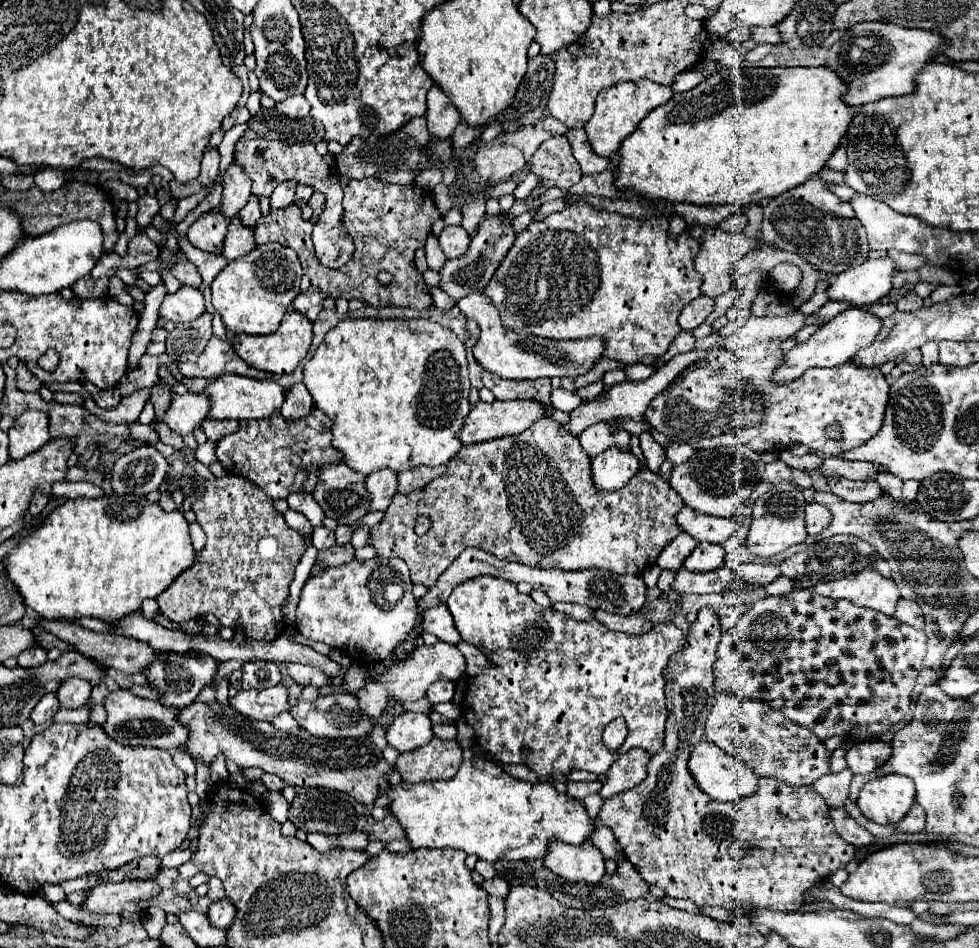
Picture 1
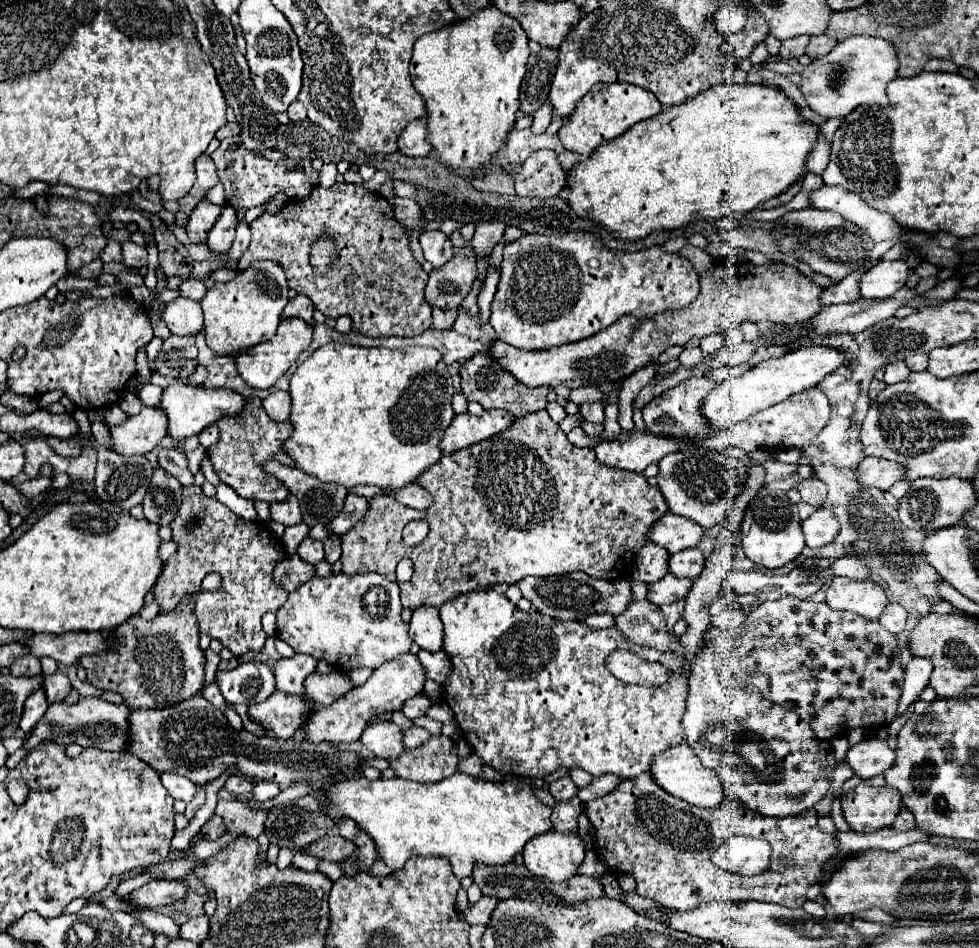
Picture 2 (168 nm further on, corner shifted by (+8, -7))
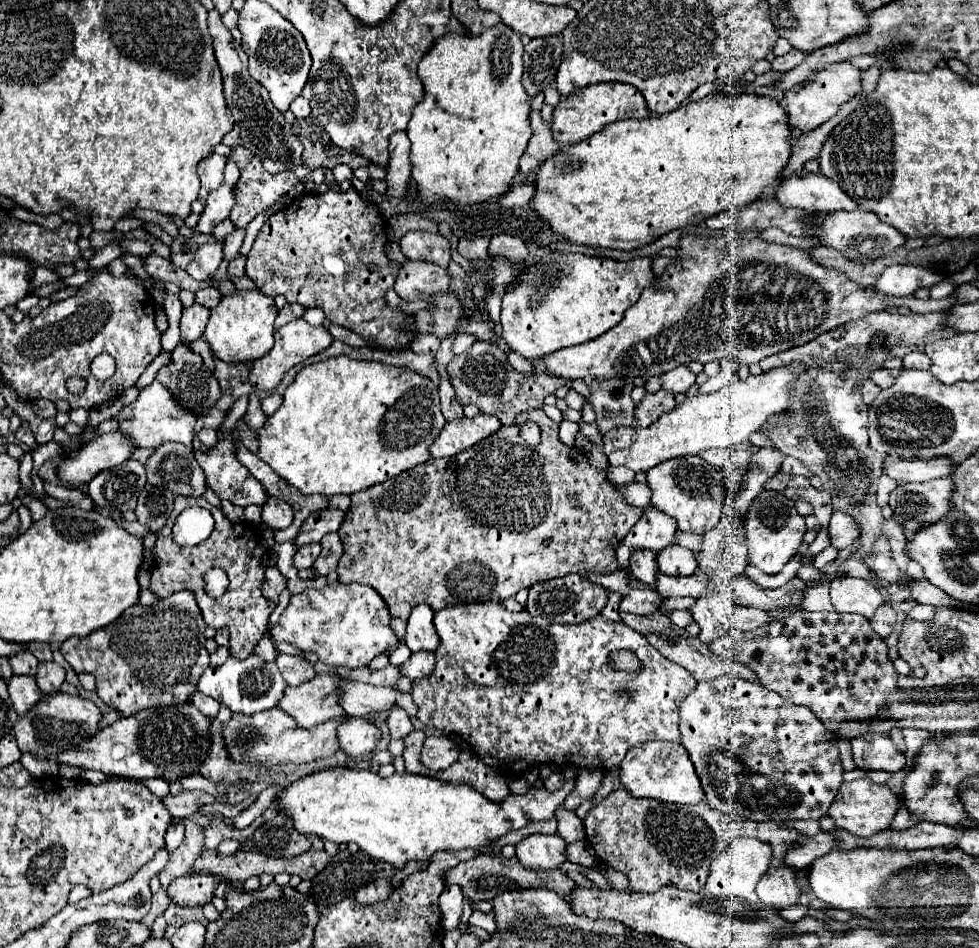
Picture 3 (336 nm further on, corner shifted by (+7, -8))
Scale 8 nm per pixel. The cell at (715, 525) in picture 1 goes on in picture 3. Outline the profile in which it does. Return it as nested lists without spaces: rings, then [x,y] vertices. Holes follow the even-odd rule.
[[[648,507],[640,517],[640,521],[630,529],[630,533],[616,549],[620,567],[628,567],[630,555],[638,549],[662,551],[674,545],[676,533],[678,533],[678,525],[674,525],[674,519],[666,517],[664,513],[658,513],[658,509],[654,507]]]

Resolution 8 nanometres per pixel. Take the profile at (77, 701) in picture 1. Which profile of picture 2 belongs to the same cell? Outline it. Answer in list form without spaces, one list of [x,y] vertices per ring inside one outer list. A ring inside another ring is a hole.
[[[57,670],[53,674],[43,674],[43,690],[51,704],[63,702],[71,690],[71,684],[69,684],[69,678],[61,670]]]

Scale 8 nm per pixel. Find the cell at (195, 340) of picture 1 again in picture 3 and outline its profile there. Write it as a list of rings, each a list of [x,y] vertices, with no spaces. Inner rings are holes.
[[[186,343],[178,345],[174,351],[172,351],[172,361],[168,365],[164,365],[160,371],[158,371],[158,381],[162,381],[170,393],[174,395],[174,399],[194,411],[194,413],[200,413],[200,415],[206,415],[208,409],[216,403],[216,399],[220,397],[220,385],[216,381],[216,377],[212,375],[212,371],[208,371],[202,363],[202,357],[198,353],[194,353]]]

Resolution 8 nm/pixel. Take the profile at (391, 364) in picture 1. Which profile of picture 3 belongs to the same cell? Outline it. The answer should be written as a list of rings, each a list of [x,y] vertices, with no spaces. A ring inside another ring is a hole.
[[[334,355],[326,361],[318,361],[318,363],[312,363],[312,365],[306,365],[304,369],[300,369],[294,377],[294,381],[286,387],[286,393],[284,393],[284,403],[280,405],[280,409],[268,417],[266,425],[258,431],[258,443],[260,443],[260,449],[258,449],[258,457],[262,461],[266,461],[282,479],[286,479],[288,483],[292,483],[294,487],[298,487],[304,495],[312,495],[312,493],[322,493],[322,495],[336,495],[336,493],[346,493],[346,495],[354,495],[362,489],[368,489],[372,485],[378,485],[386,479],[392,479],[420,463],[426,463],[430,461],[430,451],[428,447],[438,439],[442,427],[446,425],[446,419],[440,411],[440,397],[438,397],[438,385],[432,383],[432,379],[416,373],[416,371],[410,371],[410,369],[402,369],[402,367],[396,367],[396,365],[388,365],[388,363],[378,363],[378,361],[356,361],[356,359],[350,359],[346,355]]]

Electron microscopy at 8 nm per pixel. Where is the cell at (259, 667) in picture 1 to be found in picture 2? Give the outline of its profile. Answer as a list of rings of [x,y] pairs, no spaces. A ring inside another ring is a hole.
[[[259,660],[243,662],[235,670],[217,670],[215,684],[229,704],[259,704],[275,692],[275,674]]]

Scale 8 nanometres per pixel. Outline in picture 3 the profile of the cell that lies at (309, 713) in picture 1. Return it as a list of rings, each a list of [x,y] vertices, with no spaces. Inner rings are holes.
[[[280,655],[276,659],[276,665],[282,673],[282,677],[286,679],[286,683],[292,686],[298,686],[302,683],[312,681],[316,676],[314,671],[314,663],[310,663],[306,657],[302,655]]]

